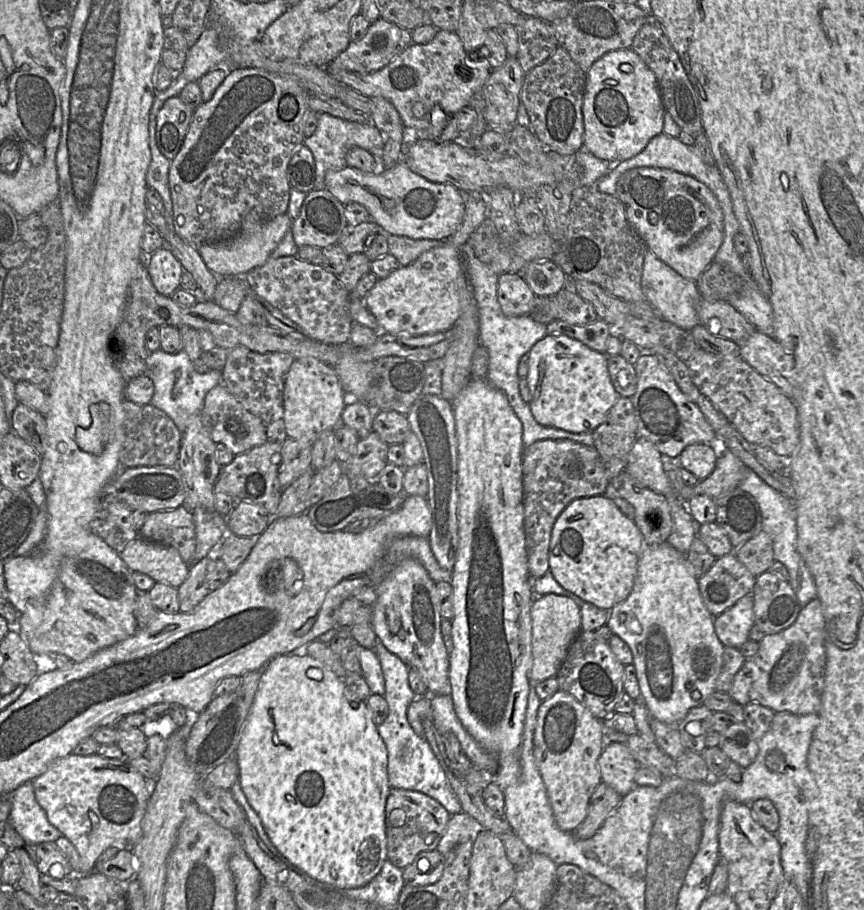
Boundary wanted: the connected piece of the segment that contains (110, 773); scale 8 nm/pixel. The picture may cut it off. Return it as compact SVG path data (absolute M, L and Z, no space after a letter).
M71 753L55 760L46 771L33 781L37 802L45 811L50 824L71 841L80 856L80 874L95 871L95 865L105 849L116 841L125 841L133 846L142 836L141 822L151 794L151 785L141 773L135 770L126 758L107 758L99 753L77 755Z

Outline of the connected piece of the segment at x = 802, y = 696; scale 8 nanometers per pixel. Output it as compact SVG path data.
M811 600L801 608L795 622L776 634L766 634L759 642L758 652L746 658L741 669L734 677L733 684L728 691L732 699L744 706L750 702L758 702L776 712L787 711L797 715L819 713L822 704L822 693L826 668L826 628L821 601Z

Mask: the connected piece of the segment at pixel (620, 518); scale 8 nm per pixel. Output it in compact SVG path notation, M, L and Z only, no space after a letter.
M604 494L593 497L579 498L572 501L564 509L564 511L557 518L553 526L549 550L550 570L553 573L553 576L556 579L556 581L564 589L576 594L587 603L594 604L595 606L601 609L610 611L617 604L625 601L631 594L637 576L638 562L646 546L647 545L644 541L643 535L637 527L637 525L635 524L634 520L627 517L624 513L622 513L619 507L611 499L607 498Z

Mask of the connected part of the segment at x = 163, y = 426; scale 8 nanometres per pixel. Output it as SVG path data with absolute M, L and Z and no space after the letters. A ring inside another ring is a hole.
M125 399L123 407L125 437L119 452L121 466L127 468L176 466L182 433L173 420L164 411L151 404L139 405Z

